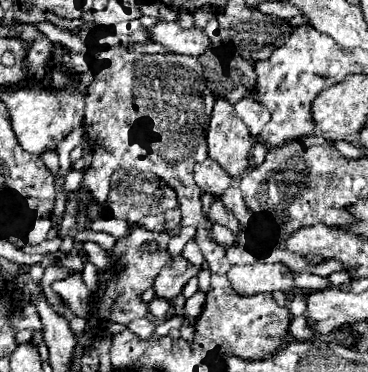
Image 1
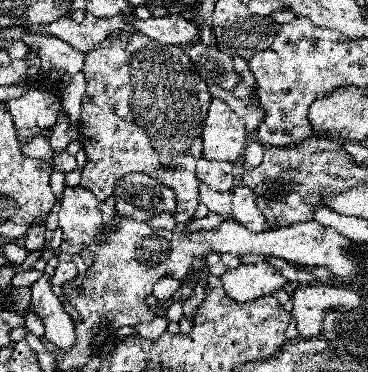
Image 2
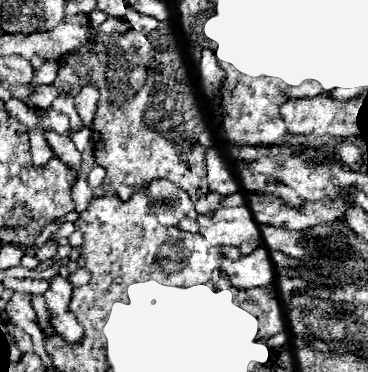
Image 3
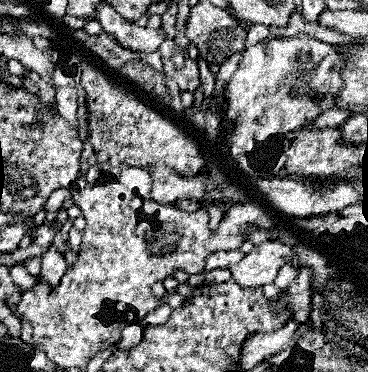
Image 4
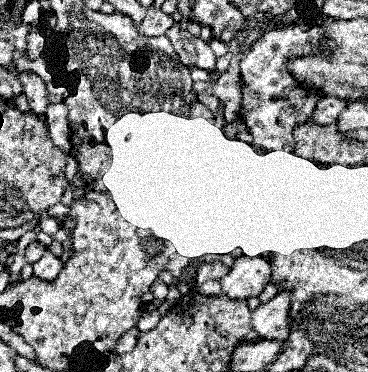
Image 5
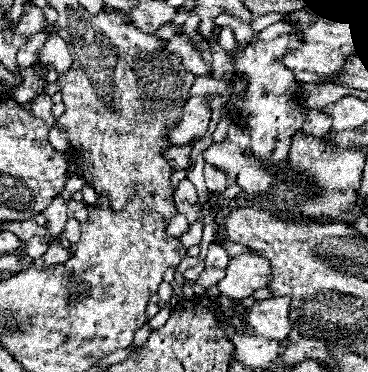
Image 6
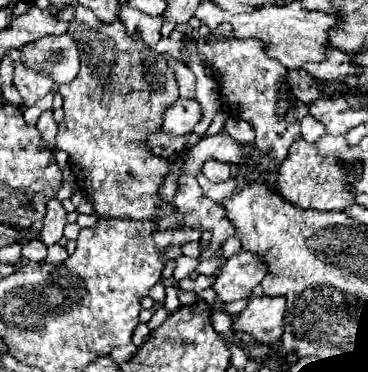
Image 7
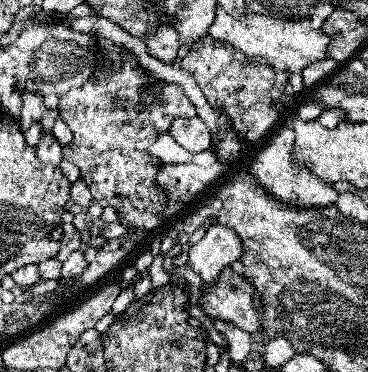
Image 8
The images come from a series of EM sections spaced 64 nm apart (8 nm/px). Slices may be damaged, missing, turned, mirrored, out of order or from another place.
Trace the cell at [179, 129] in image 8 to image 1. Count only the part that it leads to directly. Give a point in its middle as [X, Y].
[230, 140]

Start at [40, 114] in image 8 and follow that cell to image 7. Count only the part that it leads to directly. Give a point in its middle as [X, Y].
[33, 86]

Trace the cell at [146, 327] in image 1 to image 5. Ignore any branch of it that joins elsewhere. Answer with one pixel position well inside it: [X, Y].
[147, 323]

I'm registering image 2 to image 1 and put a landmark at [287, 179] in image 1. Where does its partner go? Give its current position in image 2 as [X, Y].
[288, 177]

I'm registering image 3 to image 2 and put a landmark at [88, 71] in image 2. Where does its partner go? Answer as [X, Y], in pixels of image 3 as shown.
[104, 78]

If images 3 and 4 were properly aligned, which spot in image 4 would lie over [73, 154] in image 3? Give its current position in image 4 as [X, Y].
[72, 129]

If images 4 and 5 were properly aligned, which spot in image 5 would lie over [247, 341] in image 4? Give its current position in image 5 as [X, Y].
[236, 354]

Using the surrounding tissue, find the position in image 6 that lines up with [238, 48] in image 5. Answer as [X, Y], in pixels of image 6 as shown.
[251, 46]

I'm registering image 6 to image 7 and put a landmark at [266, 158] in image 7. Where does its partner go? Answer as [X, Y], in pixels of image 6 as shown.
[260, 165]

